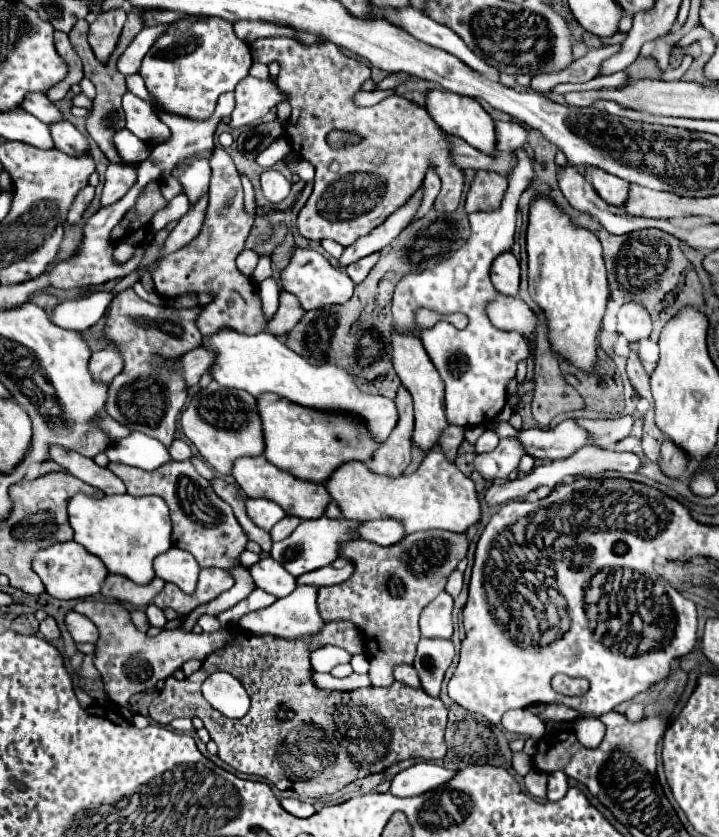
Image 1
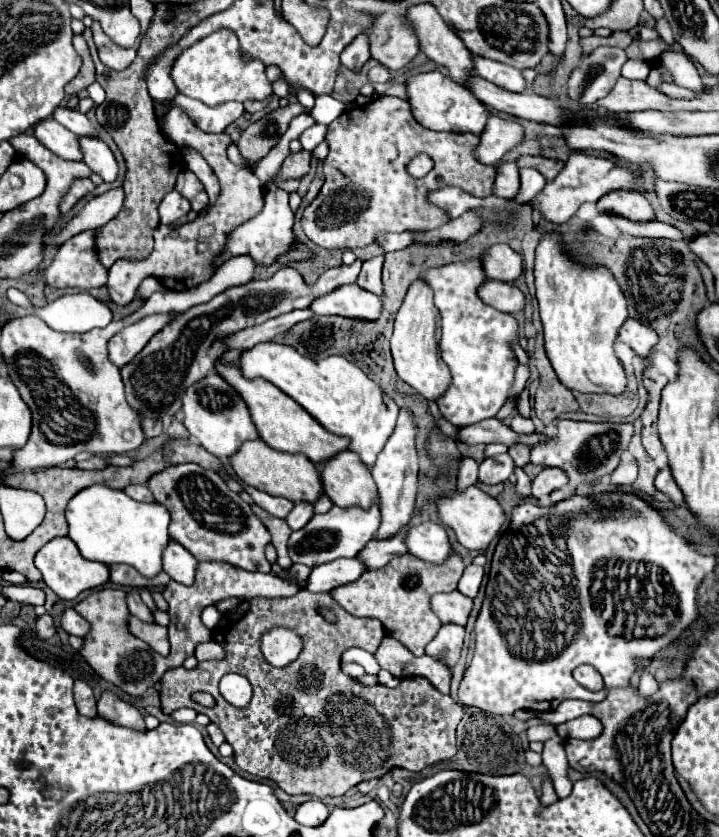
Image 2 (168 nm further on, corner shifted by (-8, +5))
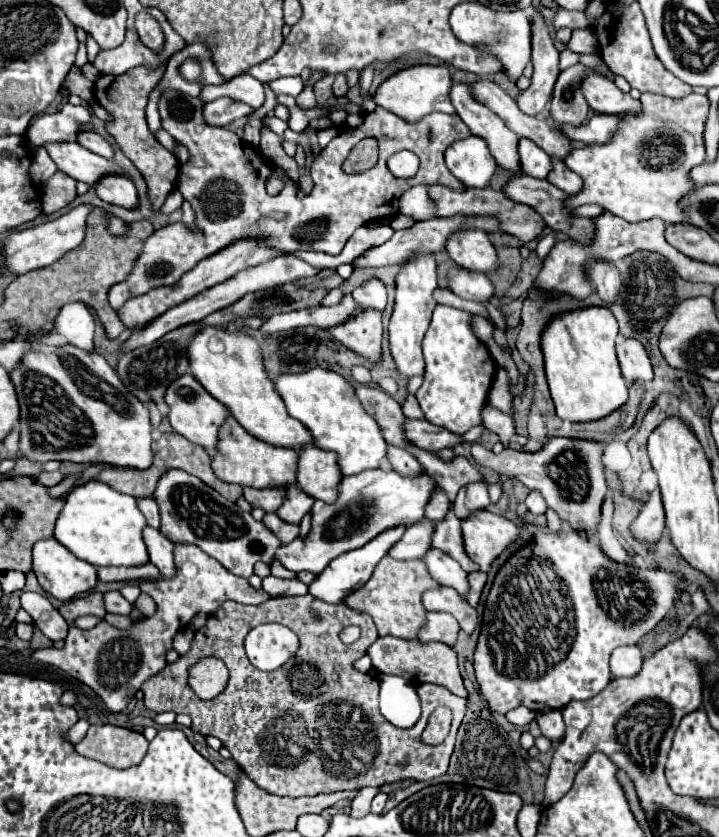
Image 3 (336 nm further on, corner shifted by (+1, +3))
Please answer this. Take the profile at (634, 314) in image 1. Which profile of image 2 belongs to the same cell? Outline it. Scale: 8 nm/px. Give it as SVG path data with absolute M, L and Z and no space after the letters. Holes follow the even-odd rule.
M628 318L624 322L624 326L620 328L620 340L624 340L638 356L648 356L652 346L658 342L658 334L654 332L654 328L646 328L646 324L642 324L640 320Z

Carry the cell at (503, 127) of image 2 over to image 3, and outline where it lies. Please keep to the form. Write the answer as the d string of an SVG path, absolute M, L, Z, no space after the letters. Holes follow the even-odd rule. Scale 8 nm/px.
M477 136L453 142L445 150L445 164L449 172L467 188L485 188L497 168L485 140L481 142Z

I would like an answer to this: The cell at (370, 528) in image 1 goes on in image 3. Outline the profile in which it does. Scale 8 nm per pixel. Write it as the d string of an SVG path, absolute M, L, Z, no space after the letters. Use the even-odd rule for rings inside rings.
M429 548L423 560L425 560L431 576L433 576L441 586L453 588L463 600L467 600L467 594L469 594L467 572L463 572L463 568L457 566L457 562L455 562L451 556L443 554L441 550Z

